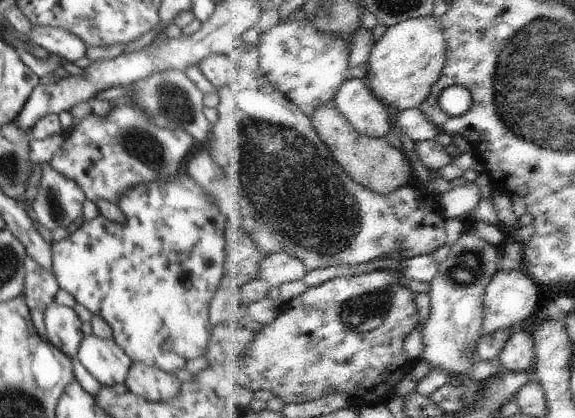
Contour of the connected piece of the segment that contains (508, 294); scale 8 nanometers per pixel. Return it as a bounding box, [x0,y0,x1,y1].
[482,267,539,336]

